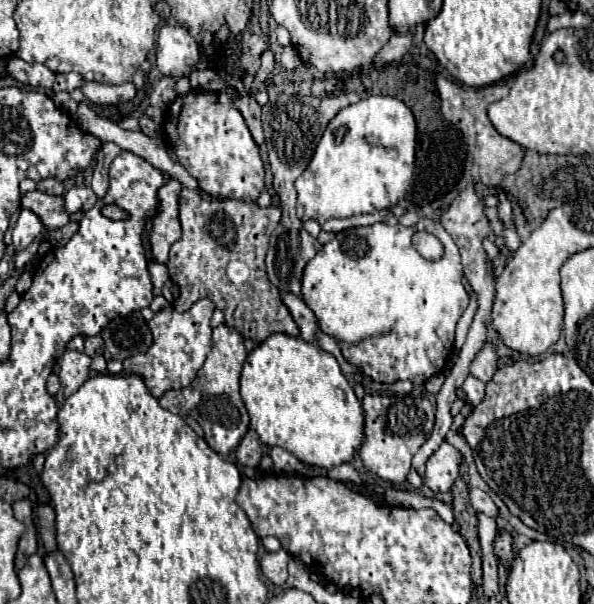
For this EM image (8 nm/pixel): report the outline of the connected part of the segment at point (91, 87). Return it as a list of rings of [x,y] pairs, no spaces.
[[[85,80],[81,86],[83,94],[93,102],[93,104],[117,104],[117,102],[127,102],[135,96],[135,86],[133,82],[121,84],[121,86],[109,86],[109,84],[99,84],[99,82],[89,82]]]

